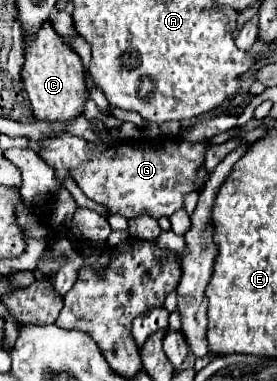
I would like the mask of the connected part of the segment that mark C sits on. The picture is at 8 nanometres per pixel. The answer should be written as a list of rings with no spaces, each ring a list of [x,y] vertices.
[[[45,23],[31,43],[25,43],[25,65],[23,65],[23,89],[33,105],[33,115],[43,121],[71,121],[83,115],[87,103],[85,69],[71,47],[55,33],[51,23]]]

